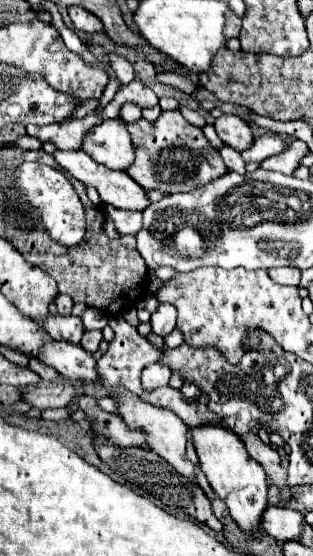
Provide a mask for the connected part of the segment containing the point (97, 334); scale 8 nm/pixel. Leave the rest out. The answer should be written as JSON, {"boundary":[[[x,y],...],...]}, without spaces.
{"boundary":[[[85,331],[85,333],[83,333],[83,339],[81,339],[81,345],[83,345],[83,349],[87,349],[89,353],[95,353],[95,351],[99,349],[101,339],[103,339],[101,331]]]}

